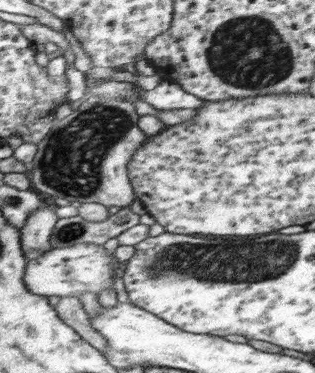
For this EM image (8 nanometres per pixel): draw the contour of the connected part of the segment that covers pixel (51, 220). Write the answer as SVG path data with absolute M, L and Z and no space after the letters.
M44 204L30 215L22 230L26 256L30 261L52 249L49 238L58 220L54 205Z

